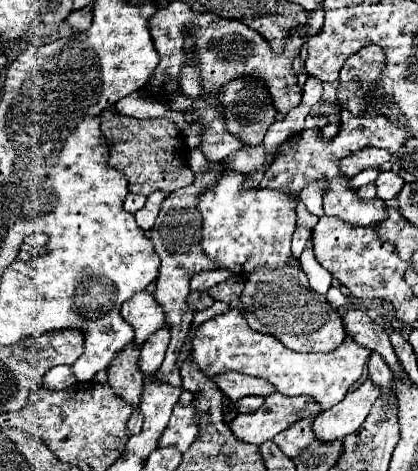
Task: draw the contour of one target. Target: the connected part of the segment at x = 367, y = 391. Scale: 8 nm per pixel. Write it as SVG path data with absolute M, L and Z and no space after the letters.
M367 378L355 390L351 390L339 404L313 418L311 428L315 438L319 438L321 442L333 442L353 434L367 418L377 396L379 388L373 384L373 380Z

